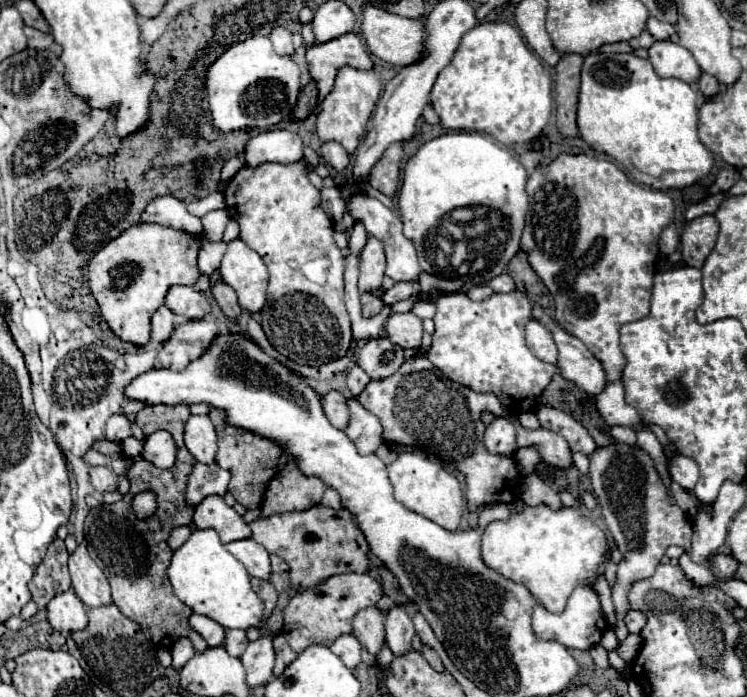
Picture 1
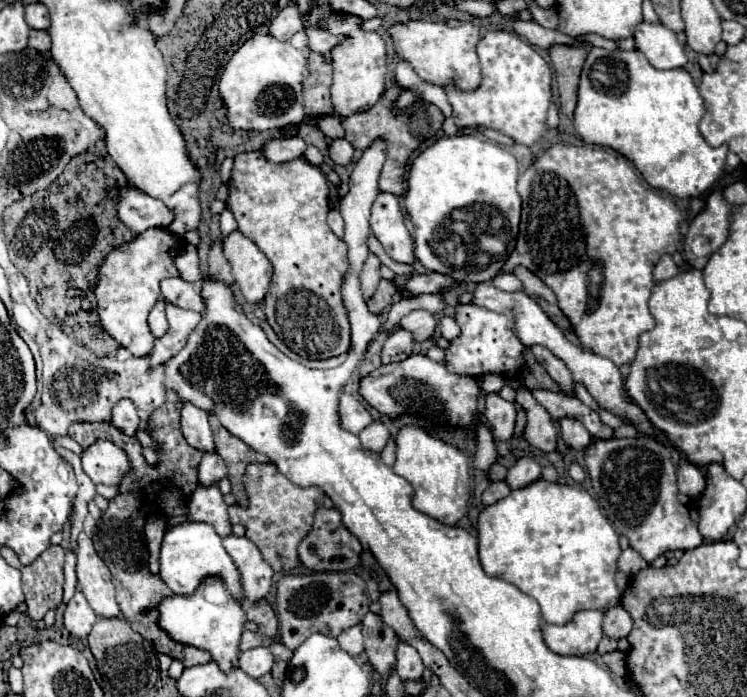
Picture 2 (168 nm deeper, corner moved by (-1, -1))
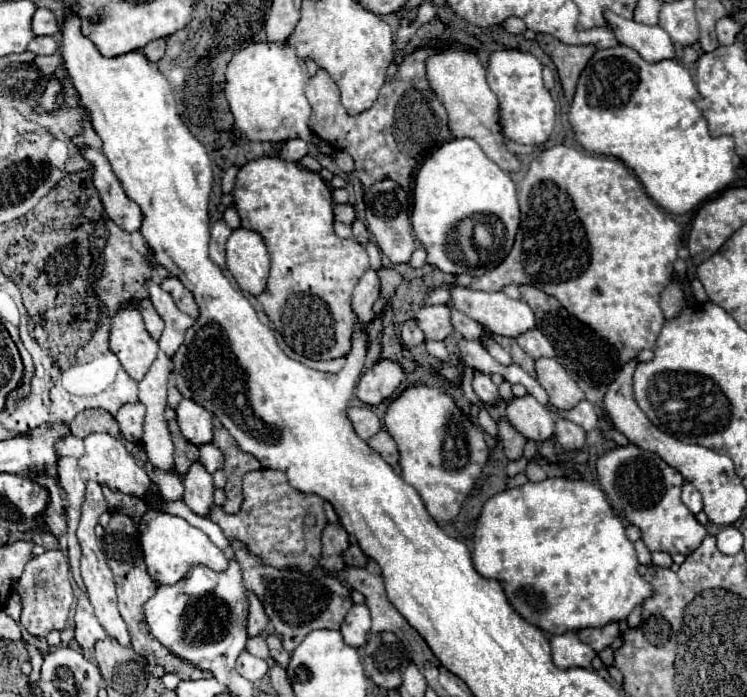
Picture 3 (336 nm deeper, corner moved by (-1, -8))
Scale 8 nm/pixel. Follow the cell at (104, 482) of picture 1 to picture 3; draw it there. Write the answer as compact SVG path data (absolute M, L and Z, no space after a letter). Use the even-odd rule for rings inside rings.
M92 433L92 435L88 435L84 439L84 455L80 457L78 463L80 463L82 469L88 471L92 481L106 483L114 491L122 491L122 493L130 493L130 495L142 497L150 487L150 479L148 479L146 471L136 465L132 453L126 451L122 441L112 437L112 435L108 435L108 433Z

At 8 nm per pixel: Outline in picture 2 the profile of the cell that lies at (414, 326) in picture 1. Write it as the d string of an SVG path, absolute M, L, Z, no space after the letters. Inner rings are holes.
M414 310L400 320L400 328L408 330L414 342L424 342L436 332L436 316L426 310Z

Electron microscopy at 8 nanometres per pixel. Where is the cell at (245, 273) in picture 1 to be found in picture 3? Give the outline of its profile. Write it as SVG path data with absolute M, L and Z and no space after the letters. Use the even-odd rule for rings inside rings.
M234 229L226 241L226 265L242 291L260 295L266 289L270 271L264 237L252 229Z

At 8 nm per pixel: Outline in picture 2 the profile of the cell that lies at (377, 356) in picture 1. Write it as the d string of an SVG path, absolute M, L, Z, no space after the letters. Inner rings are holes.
M396 330L388 336L388 340L382 346L382 364L392 364L392 362L402 362L412 354L412 336L406 330Z

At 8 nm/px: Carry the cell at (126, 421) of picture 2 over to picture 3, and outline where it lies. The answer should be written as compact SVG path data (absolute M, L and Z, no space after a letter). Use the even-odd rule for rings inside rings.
M136 401L136 403L126 403L120 407L120 411L116 413L116 421L120 425L120 431L124 435L126 441L130 443L138 443L142 439L142 423L144 423L144 413L146 407Z

